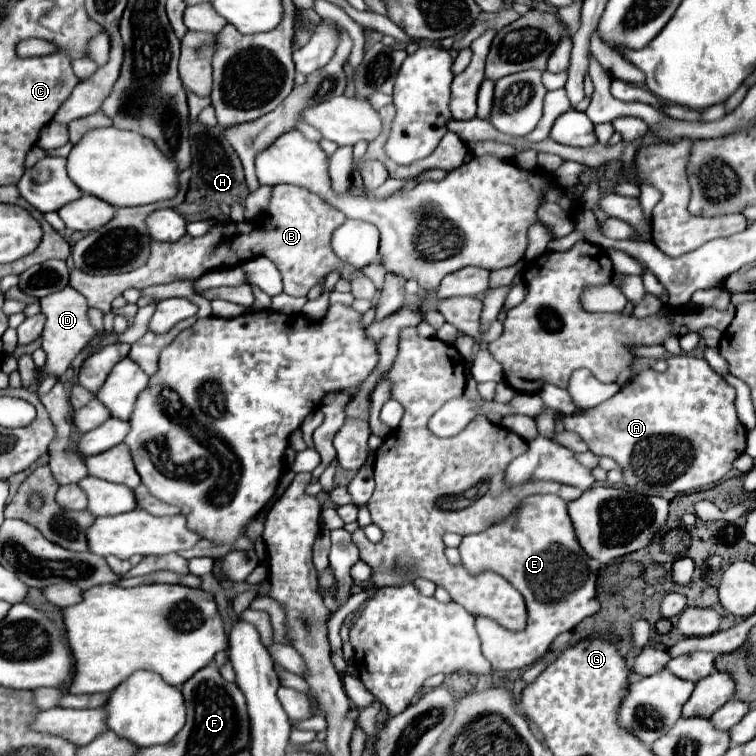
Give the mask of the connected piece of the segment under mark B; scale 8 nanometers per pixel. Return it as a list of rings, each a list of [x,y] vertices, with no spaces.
[[[276,185],[272,191],[270,207],[264,219],[258,223],[226,223],[214,227],[204,237],[184,235],[176,243],[152,241],[152,253],[144,267],[116,275],[88,275],[80,269],[72,269],[70,285],[88,299],[90,307],[108,313],[114,297],[122,295],[130,287],[144,289],[150,285],[162,285],[180,279],[198,279],[200,275],[212,269],[240,265],[252,257],[268,257],[282,273],[284,293],[292,297],[306,297],[306,293],[332,271],[338,271],[342,279],[352,281],[356,267],[338,259],[330,247],[332,231],[340,227],[344,221],[344,213],[324,203],[312,191],[298,185]]]

